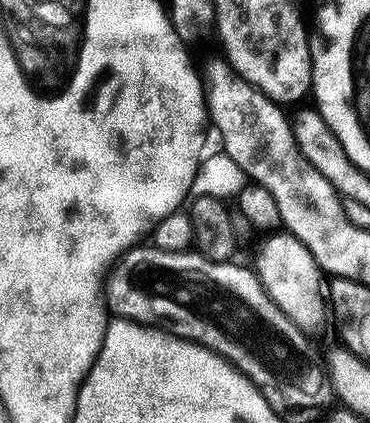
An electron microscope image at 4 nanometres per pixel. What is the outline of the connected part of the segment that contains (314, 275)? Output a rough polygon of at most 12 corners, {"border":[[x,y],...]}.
{"border":[[287,230],[263,237],[254,271],[301,330],[326,320],[322,273]]}

